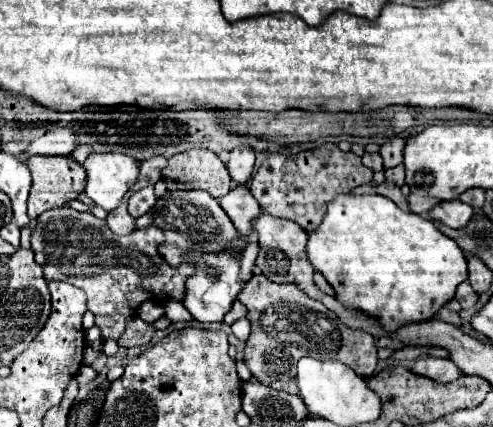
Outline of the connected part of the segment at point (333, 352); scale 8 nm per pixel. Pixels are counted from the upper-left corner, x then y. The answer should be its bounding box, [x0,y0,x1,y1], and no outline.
[238,274,378,386]

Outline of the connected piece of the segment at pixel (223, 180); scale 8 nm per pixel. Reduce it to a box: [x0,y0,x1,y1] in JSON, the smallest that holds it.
[162,148,234,198]

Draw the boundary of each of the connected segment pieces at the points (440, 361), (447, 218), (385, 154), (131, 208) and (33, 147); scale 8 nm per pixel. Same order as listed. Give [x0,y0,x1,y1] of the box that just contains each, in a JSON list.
[[412,358,462,382],[428,200,474,228],[380,138,406,168],[128,186,156,218],[18,128,76,162]]

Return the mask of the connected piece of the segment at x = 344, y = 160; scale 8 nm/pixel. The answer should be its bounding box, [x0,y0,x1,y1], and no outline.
[250,142,372,232]

